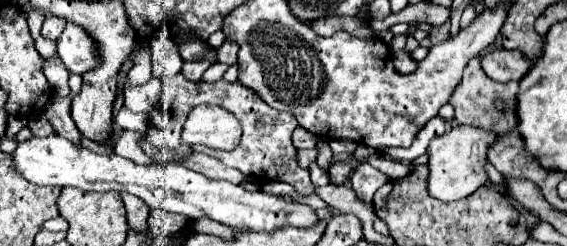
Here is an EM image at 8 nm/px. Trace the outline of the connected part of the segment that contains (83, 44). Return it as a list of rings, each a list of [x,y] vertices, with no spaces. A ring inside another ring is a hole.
[[[68,22],[62,36],[58,38],[58,56],[64,60],[66,68],[76,74],[84,74],[100,66],[100,52],[94,38],[84,32],[78,24]]]

